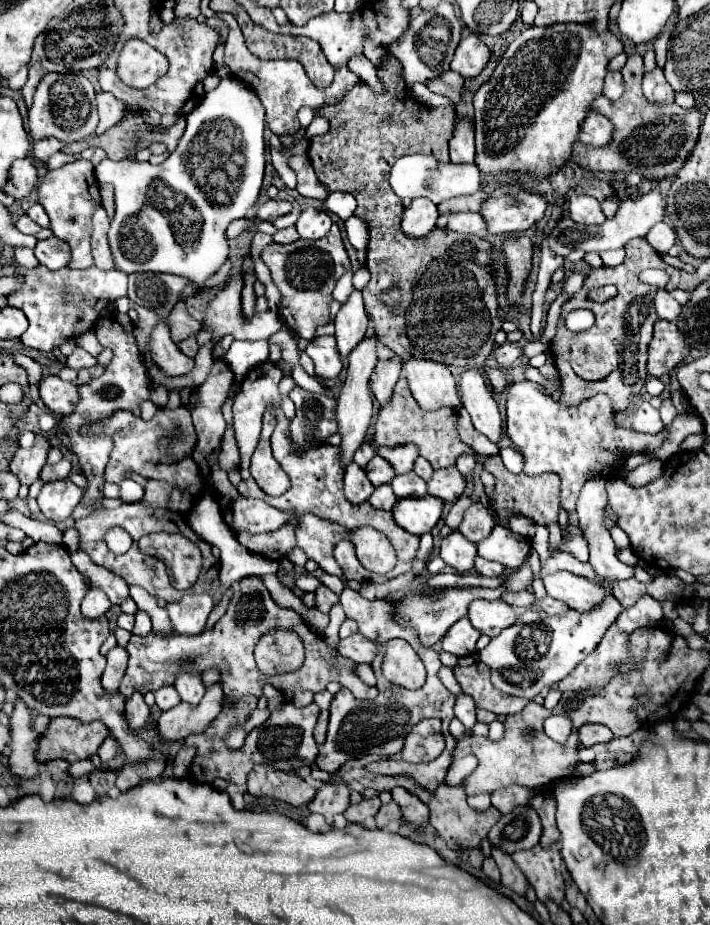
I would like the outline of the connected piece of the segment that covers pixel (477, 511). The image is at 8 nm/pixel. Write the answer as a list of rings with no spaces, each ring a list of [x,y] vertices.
[[[475,503],[475,505],[469,507],[469,511],[465,513],[465,517],[463,517],[461,525],[457,527],[457,531],[459,531],[465,539],[469,539],[471,543],[477,545],[479,541],[483,541],[483,539],[493,531],[495,523],[497,523],[497,521],[491,517],[489,509],[487,509],[483,503]]]

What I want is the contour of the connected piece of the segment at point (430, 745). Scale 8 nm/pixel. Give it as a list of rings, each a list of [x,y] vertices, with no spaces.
[[[425,719],[413,727],[407,735],[403,751],[393,755],[393,759],[409,761],[409,763],[425,763],[433,761],[443,751],[443,735],[441,735],[439,719]]]

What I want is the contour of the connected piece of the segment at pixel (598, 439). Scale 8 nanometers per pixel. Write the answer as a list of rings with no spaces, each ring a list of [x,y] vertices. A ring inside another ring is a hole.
[[[531,381],[513,383],[507,391],[507,437],[523,455],[523,473],[529,477],[543,473],[559,475],[561,507],[567,513],[575,513],[579,491],[589,479],[615,479],[629,455],[651,453],[667,439],[667,431],[645,435],[619,427],[615,423],[611,399],[605,393],[581,401],[577,413],[563,413],[561,407],[563,405],[553,401],[541,385]]]

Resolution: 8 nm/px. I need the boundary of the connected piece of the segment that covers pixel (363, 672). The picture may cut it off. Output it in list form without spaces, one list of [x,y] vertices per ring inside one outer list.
[[[357,665],[355,671],[357,671],[357,675],[359,675],[359,679],[361,679],[363,683],[367,683],[367,685],[371,685],[371,687],[377,685],[377,679],[375,679],[375,675],[373,675],[371,665]]]

